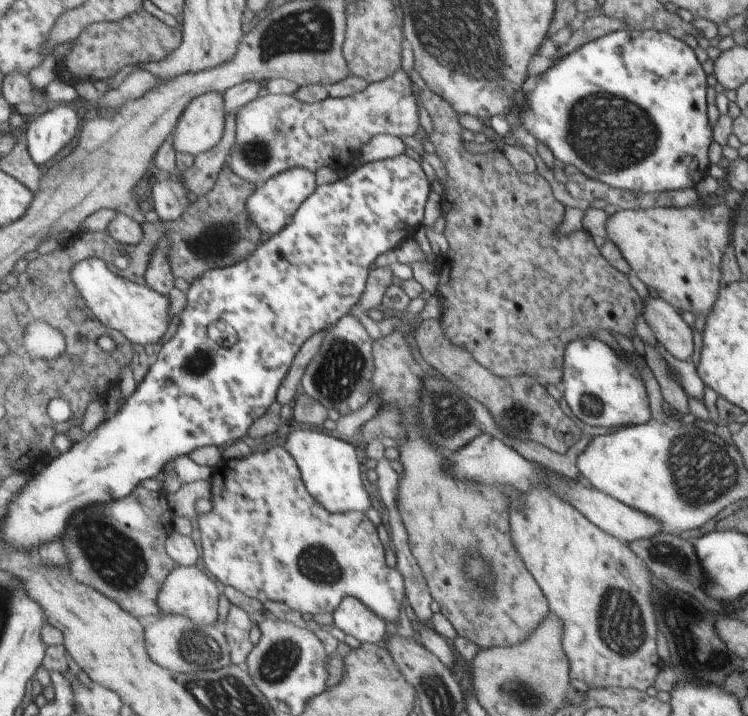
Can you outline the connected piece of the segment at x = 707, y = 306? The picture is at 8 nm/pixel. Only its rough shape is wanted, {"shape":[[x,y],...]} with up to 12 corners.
{"shape":[[730,208],[624,209],[605,236],[650,293],[706,318]]}

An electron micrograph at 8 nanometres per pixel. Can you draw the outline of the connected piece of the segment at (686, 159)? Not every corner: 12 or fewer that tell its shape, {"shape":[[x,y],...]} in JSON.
{"shape":[[621,30],[541,73],[519,126],[646,195],[707,166],[689,46]]}

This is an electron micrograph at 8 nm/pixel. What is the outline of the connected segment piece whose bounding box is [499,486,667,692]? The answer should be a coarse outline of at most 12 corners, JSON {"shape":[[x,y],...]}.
{"shape":[[499,489],[569,680],[648,692],[667,586],[549,490]]}

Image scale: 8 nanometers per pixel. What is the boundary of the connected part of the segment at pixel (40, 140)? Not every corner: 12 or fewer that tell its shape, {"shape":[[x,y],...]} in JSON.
{"shape":[[71,106],[32,114],[26,132],[39,166],[59,155],[79,133]]}

